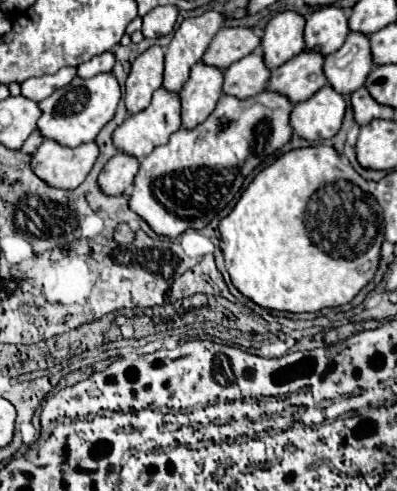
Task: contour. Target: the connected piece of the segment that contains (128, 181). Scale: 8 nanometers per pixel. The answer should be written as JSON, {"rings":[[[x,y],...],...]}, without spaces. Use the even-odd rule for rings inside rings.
{"rings":[[[115,154],[99,174],[99,186],[105,194],[127,194],[139,172],[139,160],[131,154]]]}

